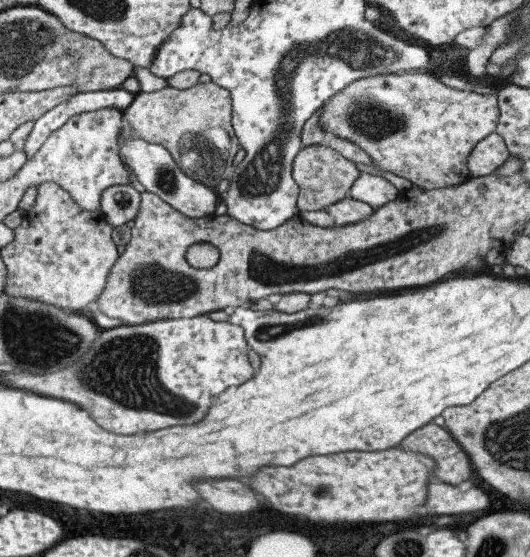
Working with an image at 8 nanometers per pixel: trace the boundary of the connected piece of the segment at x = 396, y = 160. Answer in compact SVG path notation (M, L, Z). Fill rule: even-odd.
M426 71L377 74L359 78L330 96L321 106L319 128L354 142L383 172L409 180L412 186L435 188L459 185L470 176L466 167L471 149L496 127L499 111L496 92L483 95L445 86Z

